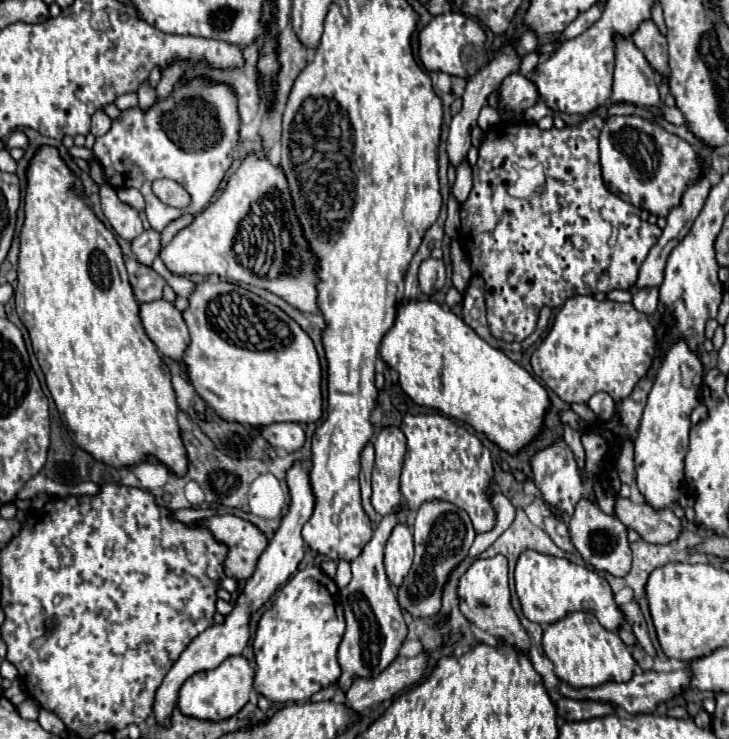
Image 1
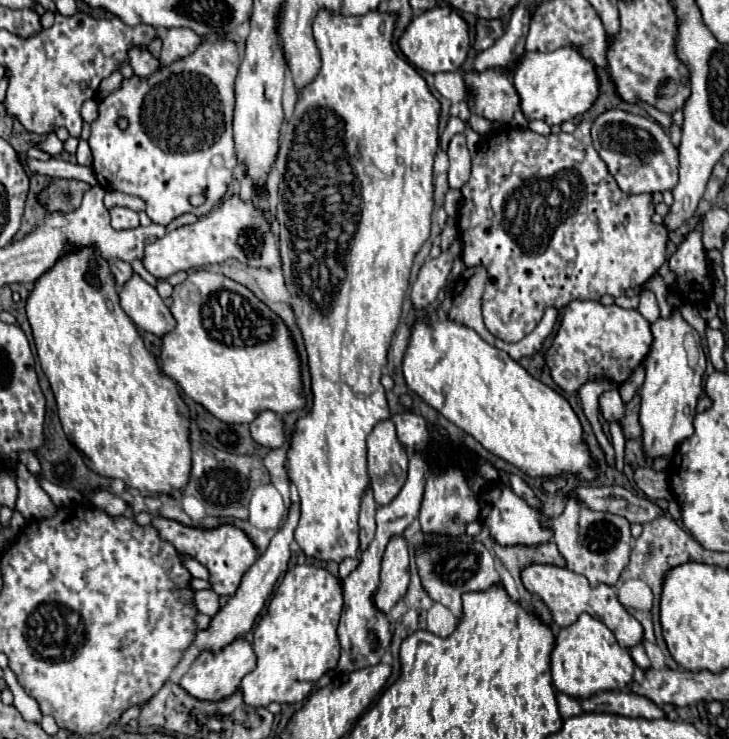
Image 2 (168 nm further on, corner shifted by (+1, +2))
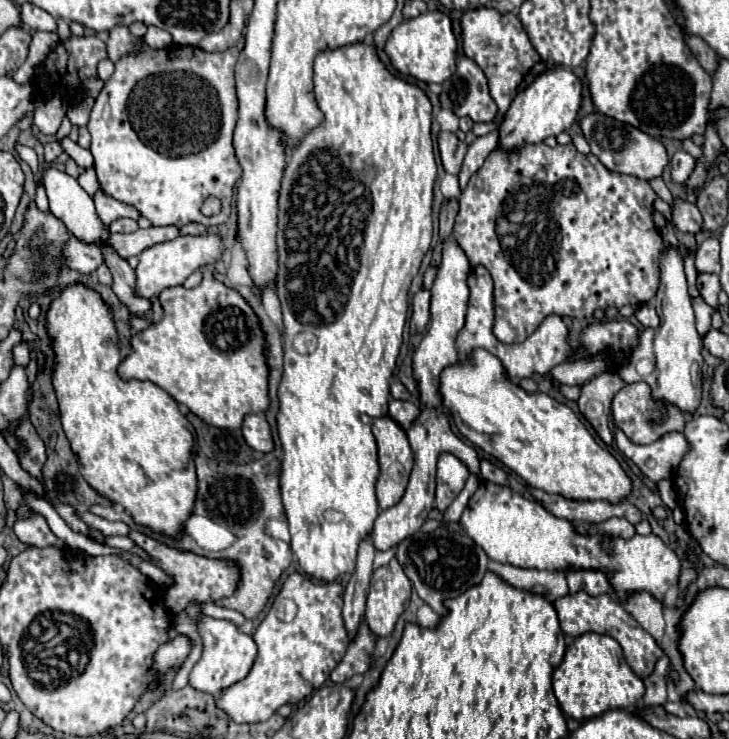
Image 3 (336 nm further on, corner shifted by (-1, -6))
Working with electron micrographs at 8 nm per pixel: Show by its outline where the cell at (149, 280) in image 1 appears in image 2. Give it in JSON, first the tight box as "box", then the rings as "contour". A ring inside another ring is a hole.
{"box":[110,259,132,289],"contour":[[[112,259],[112,261],[110,261],[110,267],[112,267],[112,273],[114,273],[114,277],[116,277],[118,289],[122,289],[124,283],[132,277],[132,265],[130,265],[130,263],[124,263],[124,261],[120,261],[120,259]]]}

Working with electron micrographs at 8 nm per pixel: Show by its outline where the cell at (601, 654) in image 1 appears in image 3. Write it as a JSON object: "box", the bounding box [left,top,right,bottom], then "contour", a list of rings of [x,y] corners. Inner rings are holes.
{"box":[552,633,644,721],"contour":[[[586,633],[568,645],[562,665],[554,671],[552,683],[562,711],[576,721],[588,721],[612,709],[632,709],[644,697],[644,683],[628,667],[618,641],[598,633]]]}

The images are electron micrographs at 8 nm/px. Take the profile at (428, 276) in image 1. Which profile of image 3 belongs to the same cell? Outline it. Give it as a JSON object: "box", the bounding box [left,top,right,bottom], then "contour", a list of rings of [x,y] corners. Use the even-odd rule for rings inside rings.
{"box":[410,289,430,333],"contour":[[[420,289],[412,299],[412,319],[410,333],[422,333],[430,319],[430,291]]]}

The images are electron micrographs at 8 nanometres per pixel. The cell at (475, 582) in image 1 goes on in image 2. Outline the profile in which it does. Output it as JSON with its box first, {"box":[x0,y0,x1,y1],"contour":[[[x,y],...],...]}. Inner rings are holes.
{"box":[416,537,500,619],"contour":[[[462,537],[456,543],[442,543],[438,547],[420,547],[416,551],[416,565],[428,595],[448,607],[458,619],[462,615],[462,595],[468,591],[488,591],[492,585],[500,585],[500,573],[494,563],[494,555],[476,539]]]}

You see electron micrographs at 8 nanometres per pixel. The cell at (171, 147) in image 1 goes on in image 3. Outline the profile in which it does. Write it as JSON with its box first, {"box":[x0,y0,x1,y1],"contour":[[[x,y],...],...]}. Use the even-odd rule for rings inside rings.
{"box":[88,39,242,227],"contour":[[[142,39],[136,51],[122,55],[114,63],[112,77],[96,97],[88,123],[92,135],[90,153],[94,155],[100,189],[118,201],[136,207],[152,225],[182,227],[192,221],[214,227],[226,223],[232,207],[232,189],[242,173],[232,147],[232,133],[238,119],[234,89],[236,59],[236,47],[218,53],[206,53],[200,47],[182,47],[176,43],[164,49],[152,49]],[[210,195],[222,201],[222,211],[214,217],[204,217],[200,207]]]}

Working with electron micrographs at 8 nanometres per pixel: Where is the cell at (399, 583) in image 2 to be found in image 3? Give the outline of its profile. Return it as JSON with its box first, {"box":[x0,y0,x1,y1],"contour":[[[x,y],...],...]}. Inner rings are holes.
{"box":[366,559,412,637],"contour":[[[392,559],[388,565],[374,571],[372,581],[370,581],[370,591],[366,597],[366,623],[374,637],[388,637],[392,633],[400,613],[410,603],[410,591],[412,591],[412,583],[404,575],[404,571],[396,559]]]}

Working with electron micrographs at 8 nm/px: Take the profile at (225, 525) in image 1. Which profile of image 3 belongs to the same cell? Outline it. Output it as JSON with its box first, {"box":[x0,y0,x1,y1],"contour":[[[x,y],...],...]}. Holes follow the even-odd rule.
{"box":[128,531,238,609],"contour":[[[130,531],[128,537],[150,555],[152,563],[156,567],[160,567],[172,581],[176,587],[182,589],[182,609],[190,603],[190,601],[216,601],[222,597],[228,597],[234,593],[236,585],[238,585],[238,567],[230,561],[218,561],[218,559],[208,559],[208,557],[200,557],[194,553],[184,553],[184,551],[176,551],[170,549],[168,545],[146,537],[140,531]]]}

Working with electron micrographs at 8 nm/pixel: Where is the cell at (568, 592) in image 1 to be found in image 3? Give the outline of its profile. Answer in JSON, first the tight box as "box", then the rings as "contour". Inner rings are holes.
{"box":[554,591,664,679],"contour":[[[584,591],[576,593],[576,595],[566,595],[558,601],[554,601],[554,607],[560,615],[560,627],[566,635],[570,637],[578,637],[578,635],[584,635],[584,633],[600,633],[600,635],[610,635],[612,639],[616,639],[624,651],[624,657],[626,657],[626,663],[630,665],[630,669],[640,677],[640,679],[646,679],[652,671],[654,671],[654,665],[656,661],[664,655],[664,651],[658,647],[656,639],[644,631],[636,621],[634,617],[624,609],[624,605],[620,601],[616,601],[610,593],[604,593],[604,595],[598,595],[598,597],[592,597],[592,595],[586,595]]]}

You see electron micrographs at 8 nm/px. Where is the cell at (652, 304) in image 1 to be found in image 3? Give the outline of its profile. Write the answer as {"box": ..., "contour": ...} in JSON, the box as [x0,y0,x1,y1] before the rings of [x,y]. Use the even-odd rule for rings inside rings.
{"box":[636,303,658,327],"contour":[[[644,303],[642,307],[636,309],[636,319],[644,325],[644,327],[658,327],[658,315],[656,315],[656,309],[648,303]]]}

